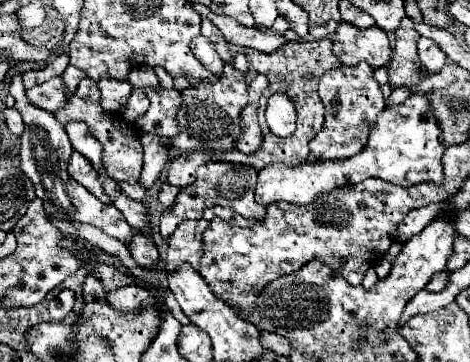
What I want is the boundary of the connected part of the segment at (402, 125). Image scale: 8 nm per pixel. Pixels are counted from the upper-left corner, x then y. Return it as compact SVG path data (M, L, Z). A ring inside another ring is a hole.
M413 94L399 108L385 108L377 118L367 146L349 160L327 160L303 166L269 164L259 172L255 200L261 206L273 202L309 204L321 194L329 194L335 188L359 184L367 178L379 178L397 186L413 186L421 182L439 182L443 178L441 156L445 154L443 132L433 116L433 108L425 94Z

